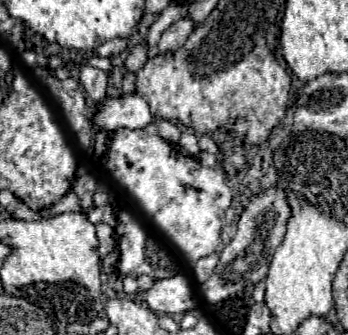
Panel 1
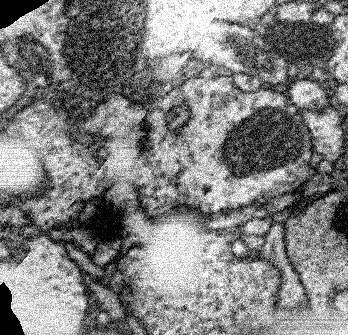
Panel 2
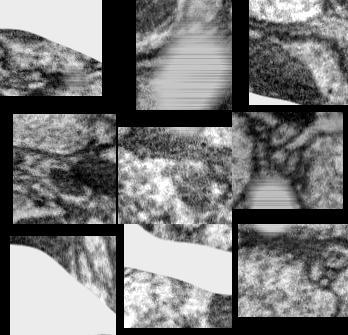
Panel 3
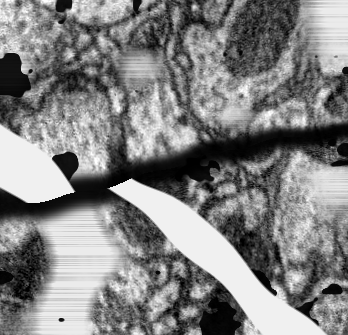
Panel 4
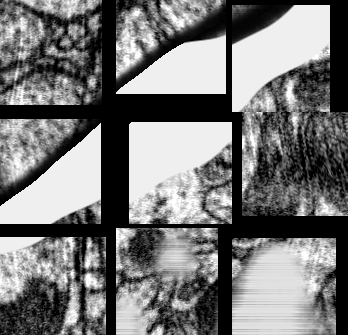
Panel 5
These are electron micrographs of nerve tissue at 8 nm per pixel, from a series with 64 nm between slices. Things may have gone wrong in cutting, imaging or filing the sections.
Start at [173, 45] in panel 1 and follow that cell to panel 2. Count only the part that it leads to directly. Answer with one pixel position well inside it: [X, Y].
[7, 214]

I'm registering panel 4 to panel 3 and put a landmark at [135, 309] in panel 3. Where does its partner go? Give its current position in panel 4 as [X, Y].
[156, 141]

